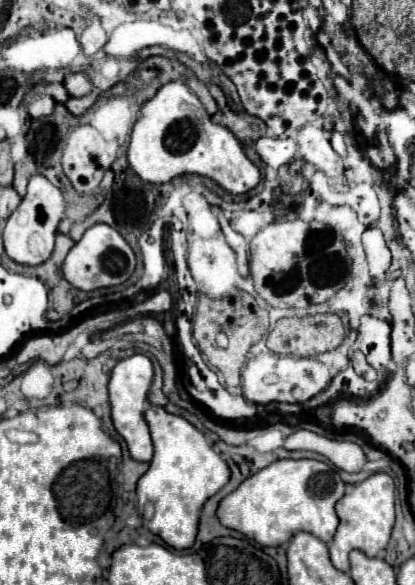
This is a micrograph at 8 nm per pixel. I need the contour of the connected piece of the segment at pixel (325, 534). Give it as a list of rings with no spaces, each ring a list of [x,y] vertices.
[[[314,459],[274,461],[244,479],[236,491],[220,501],[218,519],[224,527],[236,529],[264,547],[280,547],[300,531],[312,533],[328,543],[340,523],[334,505],[344,497],[344,487],[338,471],[328,463]]]

